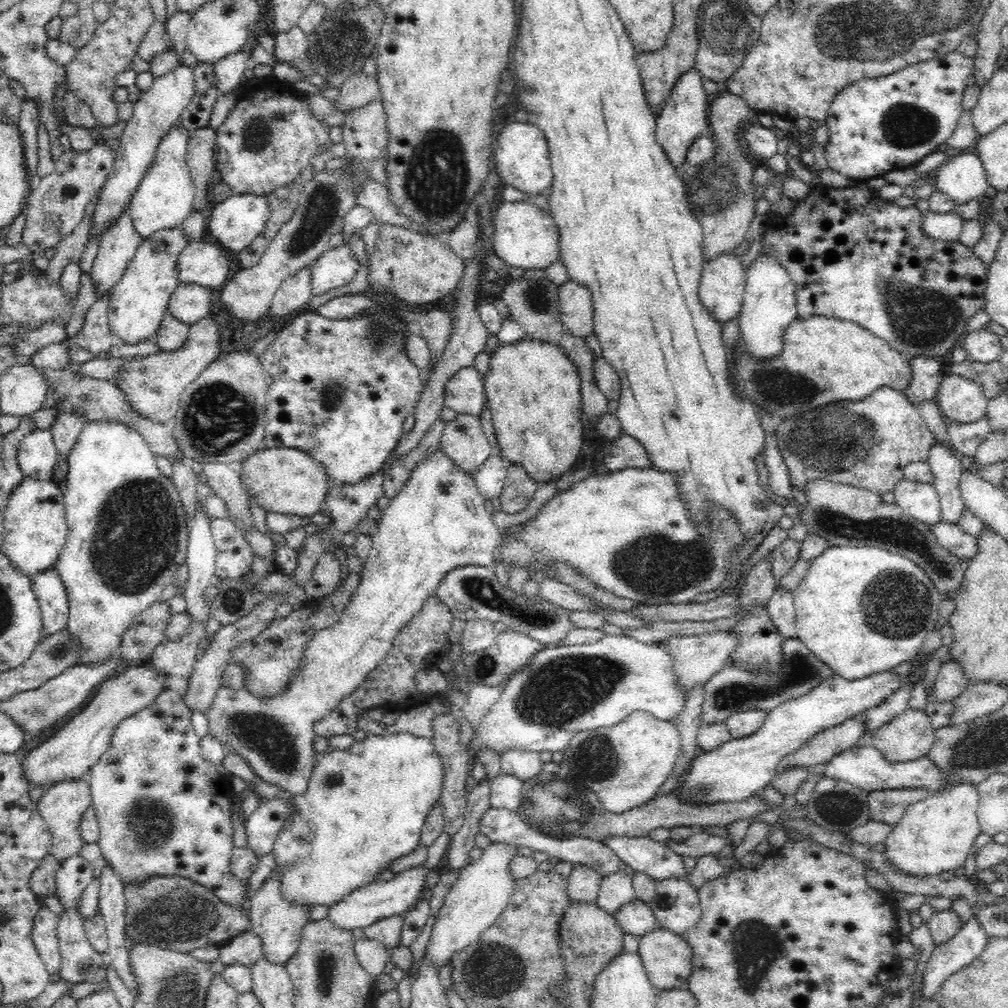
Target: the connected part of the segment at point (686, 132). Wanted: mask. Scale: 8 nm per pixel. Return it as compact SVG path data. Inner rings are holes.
M696 68L688 69L682 76L680 76L677 84L672 89L672 92L667 96L663 107L661 108L660 114L657 116L657 126L656 126L656 139L660 146L664 147L668 159L676 165L676 169L680 170L679 176L682 176L682 169L686 166L685 156L688 147L700 136L700 132L704 128L708 127L707 122L708 117L708 93L703 87L703 79Z

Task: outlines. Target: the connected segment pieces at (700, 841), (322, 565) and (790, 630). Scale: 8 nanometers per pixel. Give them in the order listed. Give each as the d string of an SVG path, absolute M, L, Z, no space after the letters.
M695 830L689 838L682 842L674 842L670 839L664 842L668 850L682 858L687 858L687 856L700 858L710 853L718 854L726 844L731 844L728 837L726 839L716 838L698 830Z
M326 551L314 572L312 572L312 580L305 586L306 597L312 602L317 602L320 598L328 597L334 591L338 584L340 574L340 560L336 556L335 551Z
M777 588L766 609L774 628L784 639L797 637L793 593L790 590Z

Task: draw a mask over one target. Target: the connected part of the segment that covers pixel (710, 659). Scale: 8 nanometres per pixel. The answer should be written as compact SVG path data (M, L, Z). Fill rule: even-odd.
M716 631L700 635L672 636L668 642L661 642L674 657L674 673L684 691L698 683L706 684L707 680L716 674L730 660L732 652L736 652L740 637L732 631Z

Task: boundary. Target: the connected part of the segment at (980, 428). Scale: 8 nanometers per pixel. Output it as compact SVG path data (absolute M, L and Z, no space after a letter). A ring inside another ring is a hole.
M988 415L974 422L958 422L948 419L944 427L949 434L949 442L953 450L966 457L974 457L981 442L984 442L991 432Z

